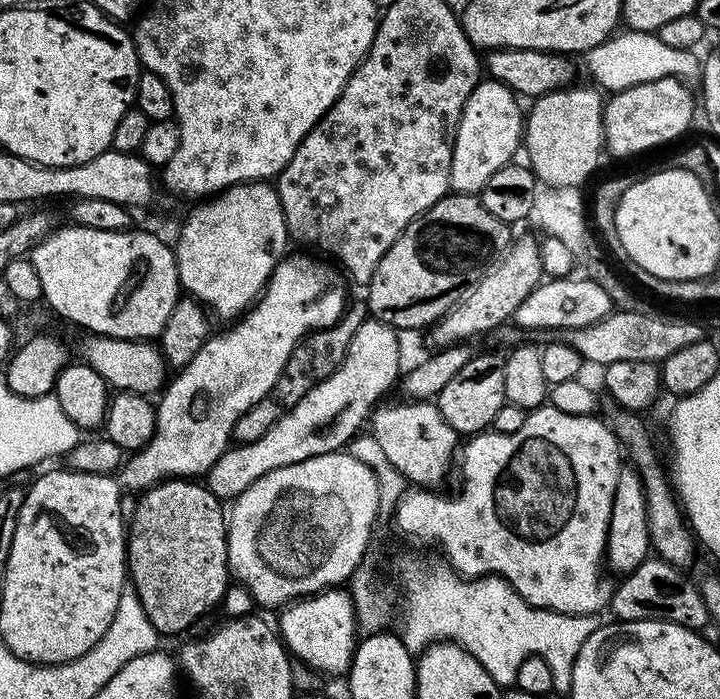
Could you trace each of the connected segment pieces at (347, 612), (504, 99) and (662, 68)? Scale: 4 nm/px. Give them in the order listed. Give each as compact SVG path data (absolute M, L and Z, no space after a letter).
M340 586L330 588L303 600L293 600L280 614L278 635L284 647L301 665L320 674L329 672L336 676L339 672L340 675L347 673L358 643L356 607L351 591Z
M491 78L481 79L470 98L466 98L462 118L456 127L456 141L450 162L450 188L453 193L479 194L495 172L517 159L516 151L521 151L526 123L519 102L511 88Z
M624 30L613 35L605 44L591 48L586 53L586 60L589 72L597 80L595 83L601 89L608 88L607 91L613 93L621 92L630 86L638 86L642 82L654 82L658 78L695 77L702 68L698 56L696 60L696 55L695 51L674 50L671 46L666 46L666 42L662 42L659 35L651 32Z

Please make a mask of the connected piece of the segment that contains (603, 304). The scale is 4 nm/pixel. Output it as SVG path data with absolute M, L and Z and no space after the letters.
M548 278L518 306L514 317L515 327L528 332L553 332L555 328L581 328L606 318L614 310L610 294L591 278Z

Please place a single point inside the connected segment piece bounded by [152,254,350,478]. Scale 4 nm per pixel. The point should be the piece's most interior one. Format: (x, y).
(201, 405)

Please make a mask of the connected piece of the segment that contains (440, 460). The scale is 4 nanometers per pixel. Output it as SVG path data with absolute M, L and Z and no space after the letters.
M401 399L401 404L388 404L384 402L373 411L370 417L370 434L378 438L378 443L382 445L382 450L389 460L390 466L404 475L405 481L409 485L419 486L424 490L432 490L448 476L448 471L453 471L454 457L458 452L458 433L452 429L450 422L442 418L439 407L435 403L426 400Z

